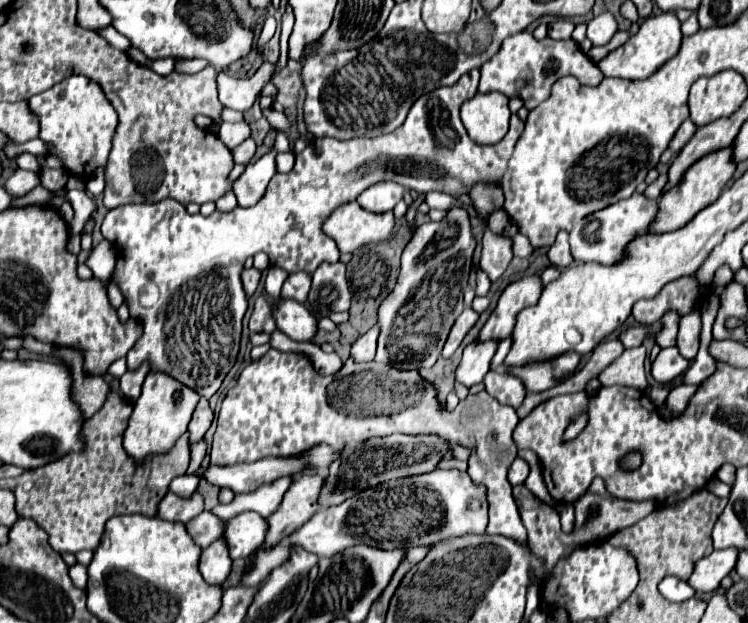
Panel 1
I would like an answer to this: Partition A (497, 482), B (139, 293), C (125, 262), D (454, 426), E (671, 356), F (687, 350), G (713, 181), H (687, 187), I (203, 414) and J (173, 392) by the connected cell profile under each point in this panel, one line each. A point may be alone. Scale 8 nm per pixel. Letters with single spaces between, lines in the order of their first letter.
A D
B C
E
F
G H
I
J

